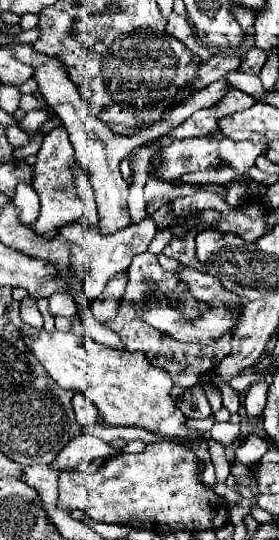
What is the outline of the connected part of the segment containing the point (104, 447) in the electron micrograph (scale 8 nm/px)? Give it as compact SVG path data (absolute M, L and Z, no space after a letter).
M83 434L75 440L71 440L71 444L67 444L67 448L63 448L55 460L53 460L53 468L57 468L59 472L65 472L65 470L73 470L77 468L79 464L83 462L93 462L97 458L103 458L103 460L109 460L113 458L115 454L119 454L113 446L105 444L103 440L95 438L95 436L89 436L89 434Z

